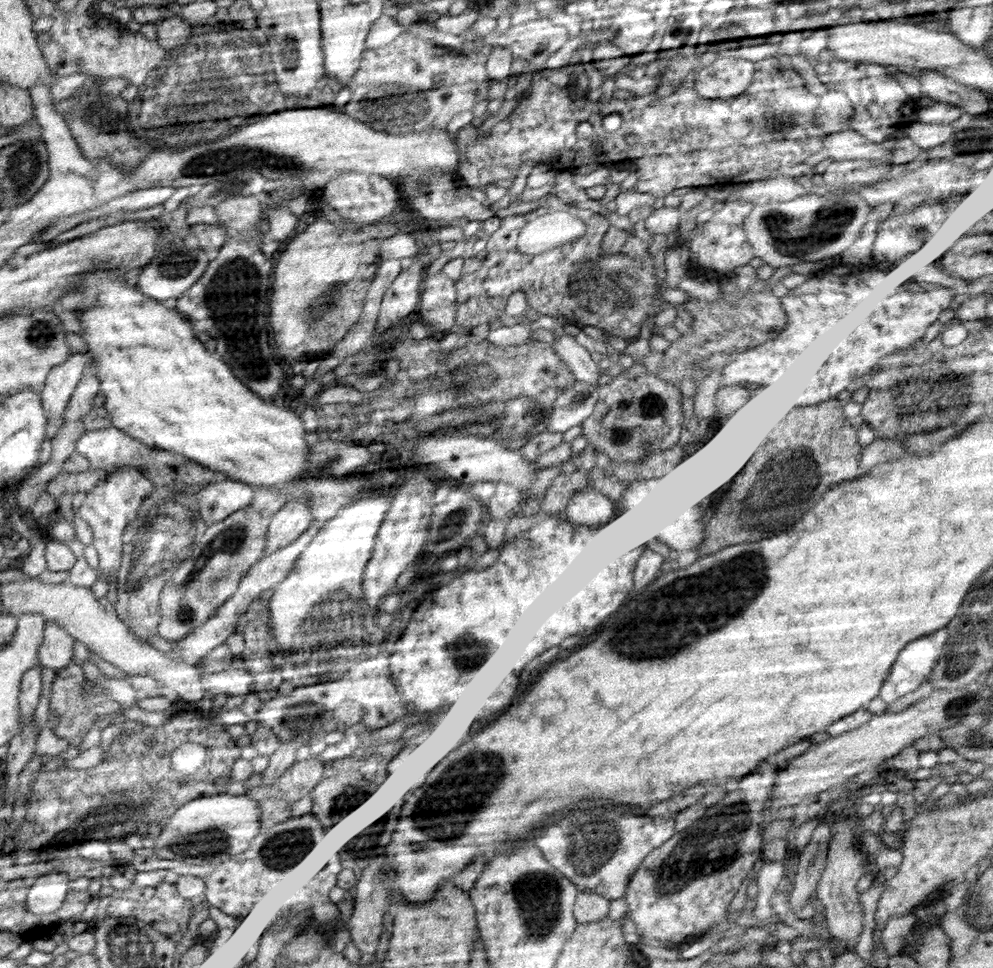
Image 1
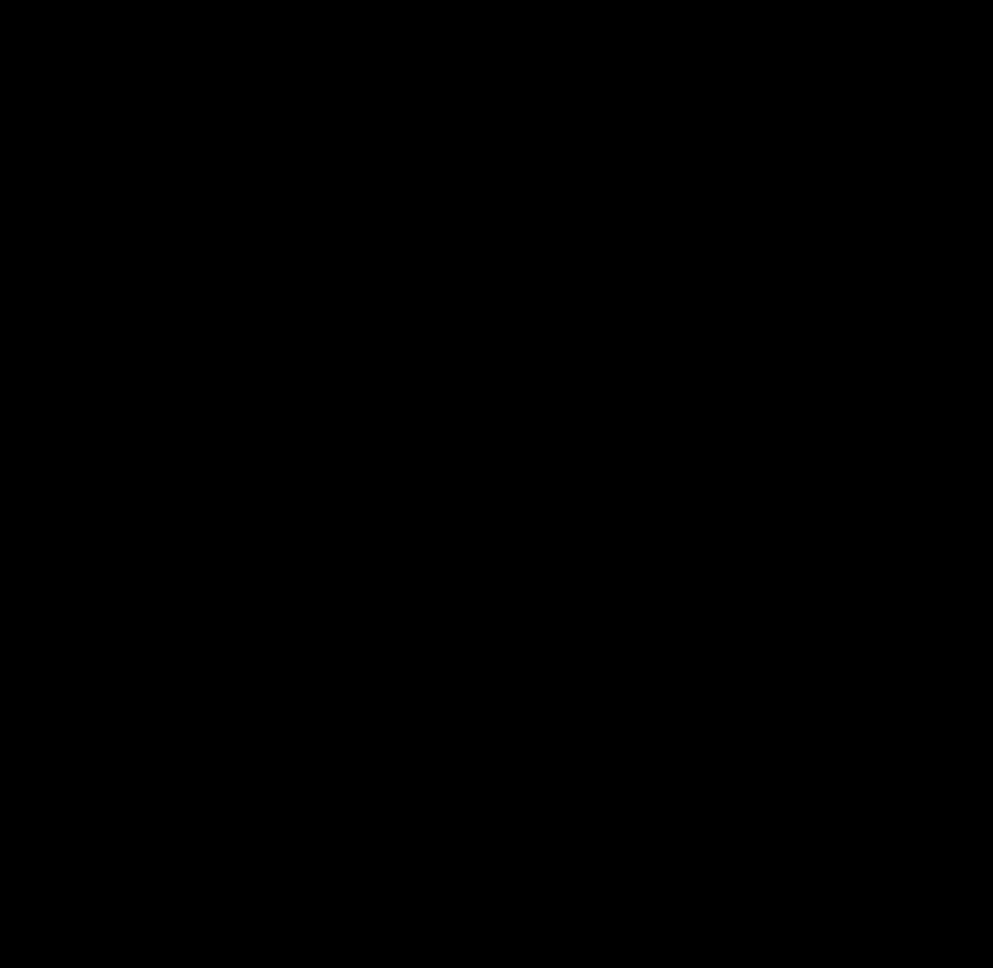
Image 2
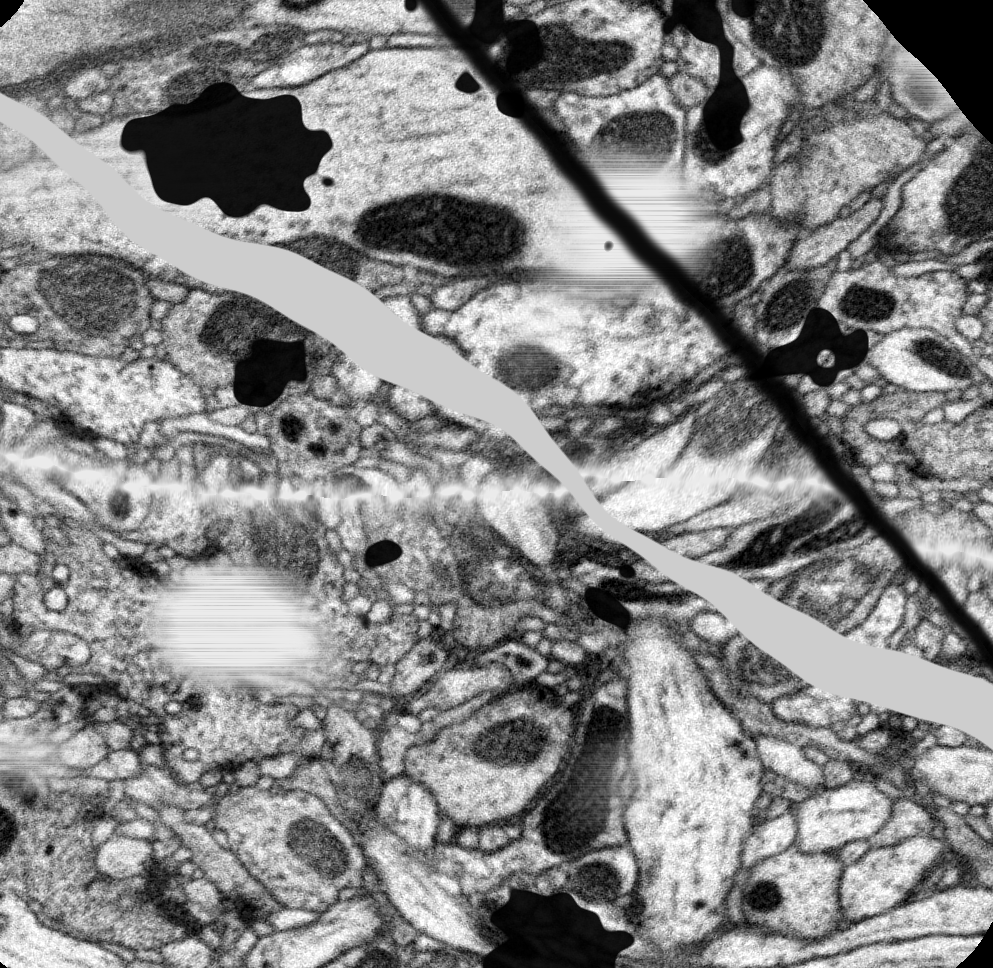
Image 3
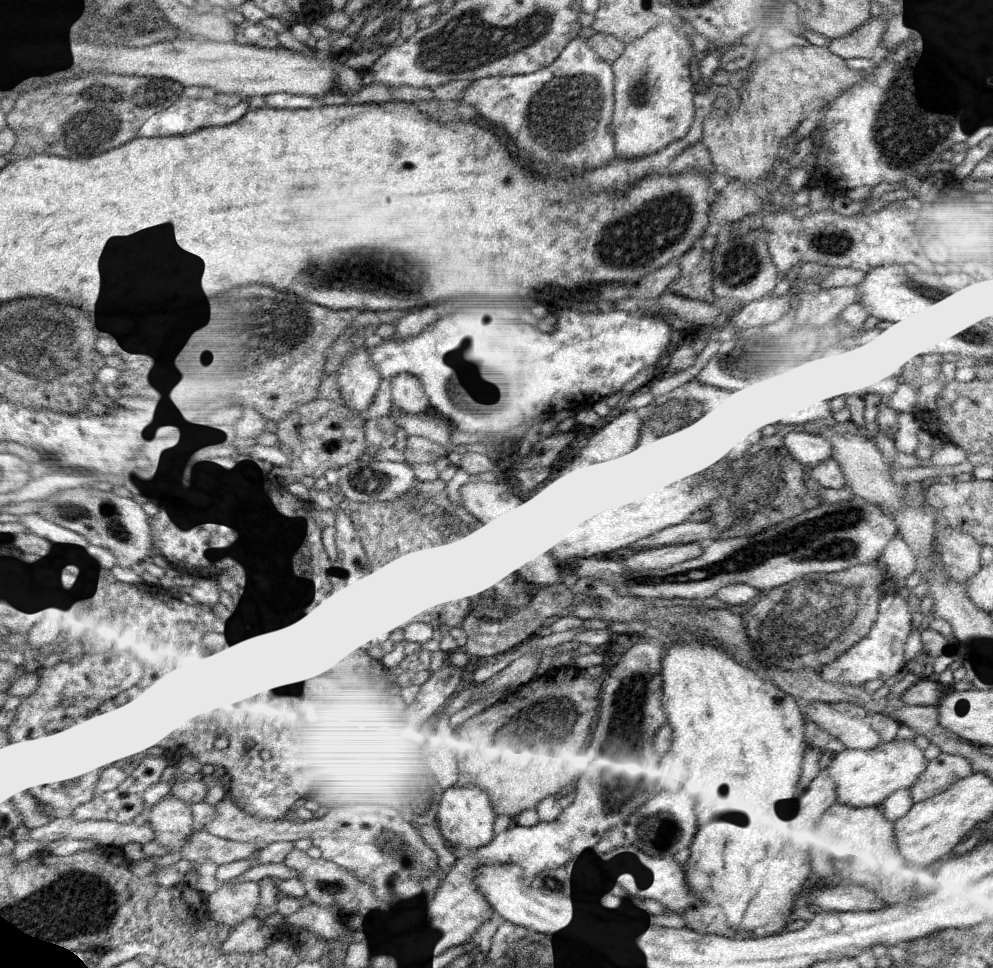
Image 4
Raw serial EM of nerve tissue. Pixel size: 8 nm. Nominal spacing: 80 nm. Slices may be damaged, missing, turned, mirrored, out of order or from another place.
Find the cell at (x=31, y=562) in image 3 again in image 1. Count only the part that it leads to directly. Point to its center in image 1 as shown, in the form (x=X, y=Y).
(x=835, y=110)

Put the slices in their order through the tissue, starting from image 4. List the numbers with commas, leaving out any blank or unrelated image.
4, 3, 1

